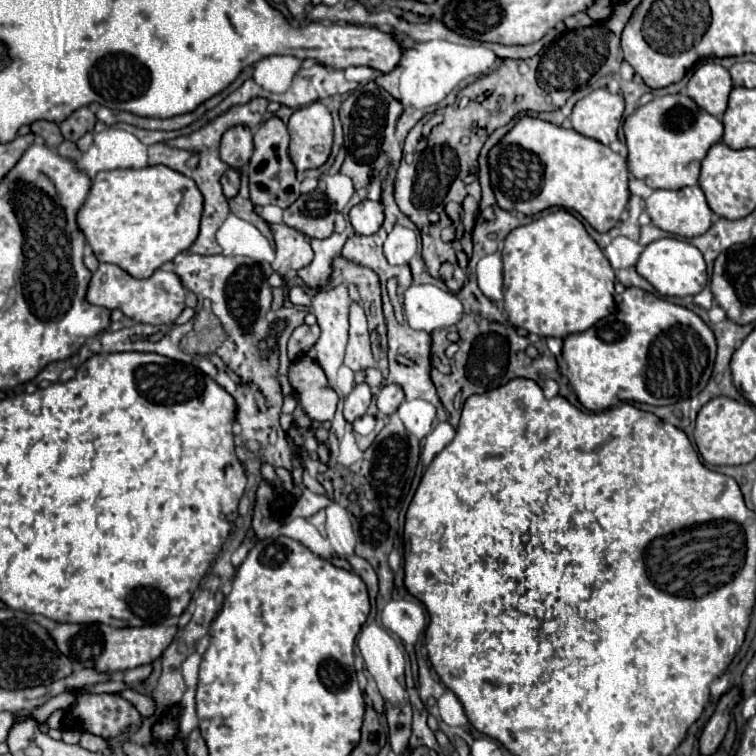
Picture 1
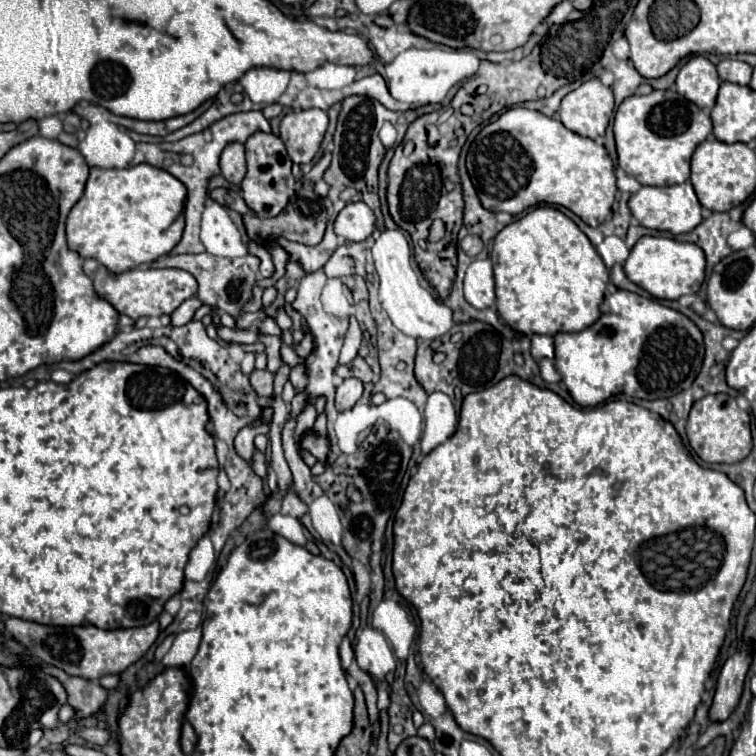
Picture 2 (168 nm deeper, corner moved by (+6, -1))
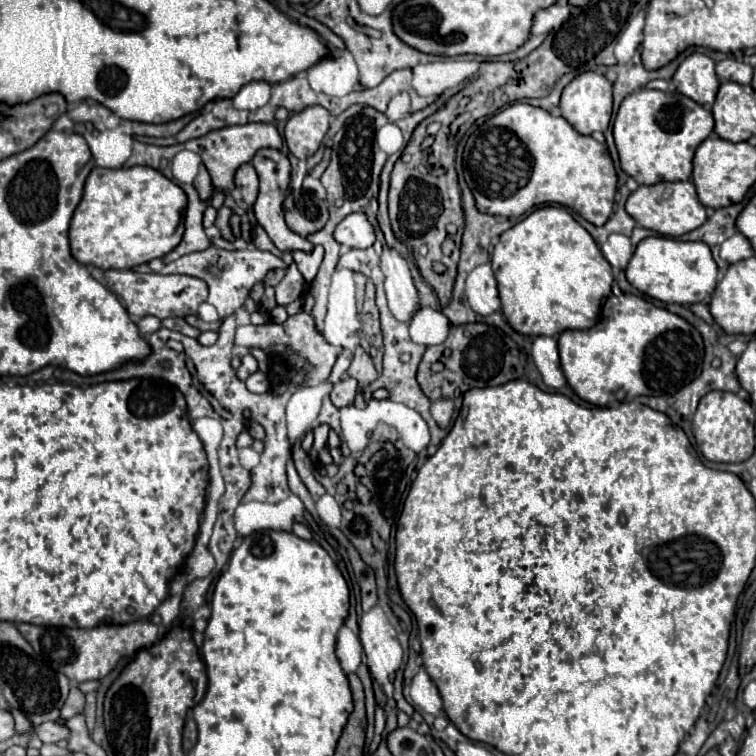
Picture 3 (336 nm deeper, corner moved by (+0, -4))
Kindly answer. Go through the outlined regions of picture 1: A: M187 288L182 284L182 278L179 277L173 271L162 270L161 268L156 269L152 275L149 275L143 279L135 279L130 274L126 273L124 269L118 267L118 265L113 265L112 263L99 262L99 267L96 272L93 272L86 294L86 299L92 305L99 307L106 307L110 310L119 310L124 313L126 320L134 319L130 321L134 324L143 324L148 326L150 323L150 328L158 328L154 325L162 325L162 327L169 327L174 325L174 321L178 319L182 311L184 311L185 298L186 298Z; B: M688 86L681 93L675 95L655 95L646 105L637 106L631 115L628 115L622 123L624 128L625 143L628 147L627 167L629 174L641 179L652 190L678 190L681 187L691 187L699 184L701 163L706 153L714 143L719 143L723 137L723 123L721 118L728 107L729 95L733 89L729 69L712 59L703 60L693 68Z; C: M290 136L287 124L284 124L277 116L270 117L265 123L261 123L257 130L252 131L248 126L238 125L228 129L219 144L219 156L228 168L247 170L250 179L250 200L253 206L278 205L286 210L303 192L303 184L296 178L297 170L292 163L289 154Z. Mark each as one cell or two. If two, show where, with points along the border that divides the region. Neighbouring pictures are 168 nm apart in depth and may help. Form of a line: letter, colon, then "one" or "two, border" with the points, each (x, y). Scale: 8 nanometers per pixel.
A: one
B: two, border (683, 91), (705, 110), (720, 118)
C: two, border (253, 131), (252, 151), (246, 168)

